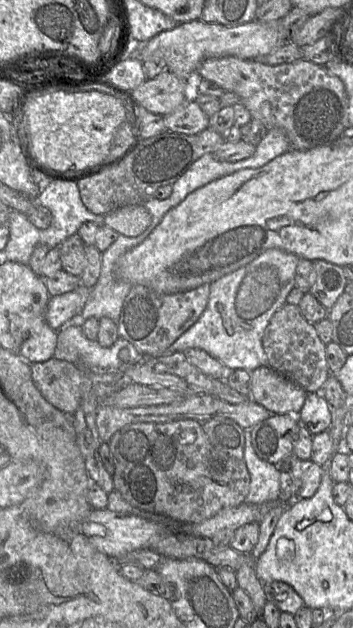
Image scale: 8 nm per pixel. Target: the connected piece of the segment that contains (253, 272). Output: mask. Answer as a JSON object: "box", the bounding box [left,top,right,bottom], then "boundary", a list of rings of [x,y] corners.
{"box":[166,248,300,372],"boundary":[[[270,248],[245,266],[226,274],[210,284],[207,306],[198,320],[189,327],[166,350],[168,354],[185,352],[190,348],[200,348],[220,360],[229,370],[242,368],[252,372],[258,367],[268,366],[262,338],[264,330],[273,314],[286,302],[295,287],[295,274],[300,257],[279,248]]]}

